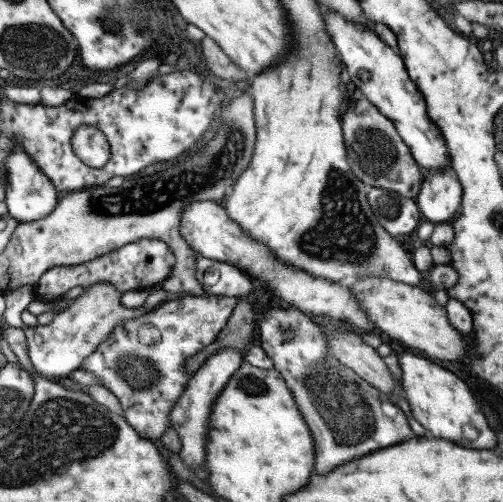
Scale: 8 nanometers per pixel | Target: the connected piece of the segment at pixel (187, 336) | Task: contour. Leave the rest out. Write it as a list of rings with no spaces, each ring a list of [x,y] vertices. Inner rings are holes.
[[[207,293],[206,296],[191,295],[182,300],[162,302],[150,312],[142,312],[135,320],[126,320],[115,326],[108,338],[96,347],[94,353],[84,359],[80,368],[94,372],[102,386],[115,394],[129,426],[146,439],[159,439],[167,428],[172,427],[172,405],[175,405],[177,398],[183,395],[183,390],[192,378],[184,372],[186,360],[217,340],[218,333],[233,314],[238,300],[244,300],[244,296],[239,299]]]

